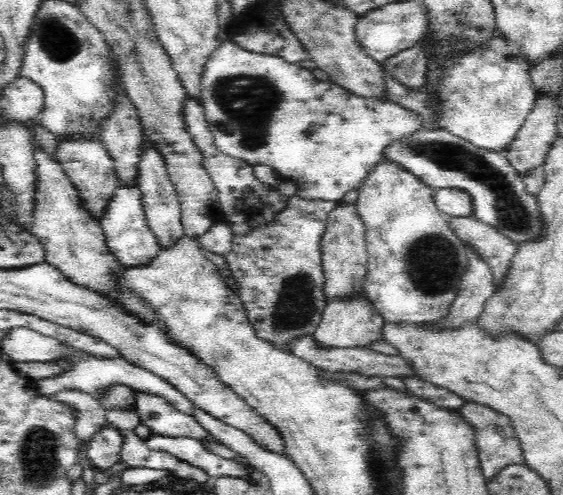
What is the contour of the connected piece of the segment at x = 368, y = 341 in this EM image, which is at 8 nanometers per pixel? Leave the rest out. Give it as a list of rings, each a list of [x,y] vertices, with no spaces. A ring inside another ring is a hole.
[[[354,299],[350,303],[332,301],[332,303],[327,303],[322,321],[311,338],[317,345],[317,349],[325,349],[325,351],[356,347],[370,349],[370,347],[374,347],[374,343],[384,341],[384,325],[383,318],[369,307],[369,302],[366,299]]]

